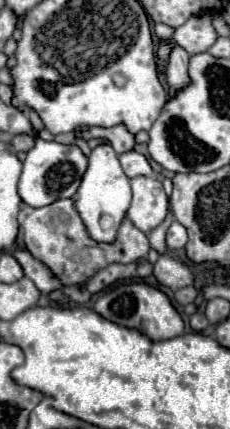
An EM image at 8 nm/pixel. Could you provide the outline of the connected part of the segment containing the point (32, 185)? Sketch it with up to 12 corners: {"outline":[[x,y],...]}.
{"outline":[[35,140],[19,178],[27,206],[75,196],[89,158]]}

